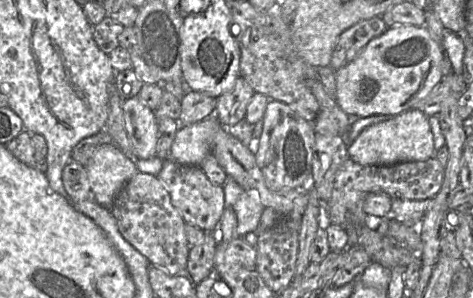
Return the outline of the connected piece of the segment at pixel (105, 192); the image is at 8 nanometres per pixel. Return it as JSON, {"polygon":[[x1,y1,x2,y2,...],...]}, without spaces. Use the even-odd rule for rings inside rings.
{"polygon":[[114,143,99,146,86,169,92,198,110,209,123,186,138,172,136,163]]}

